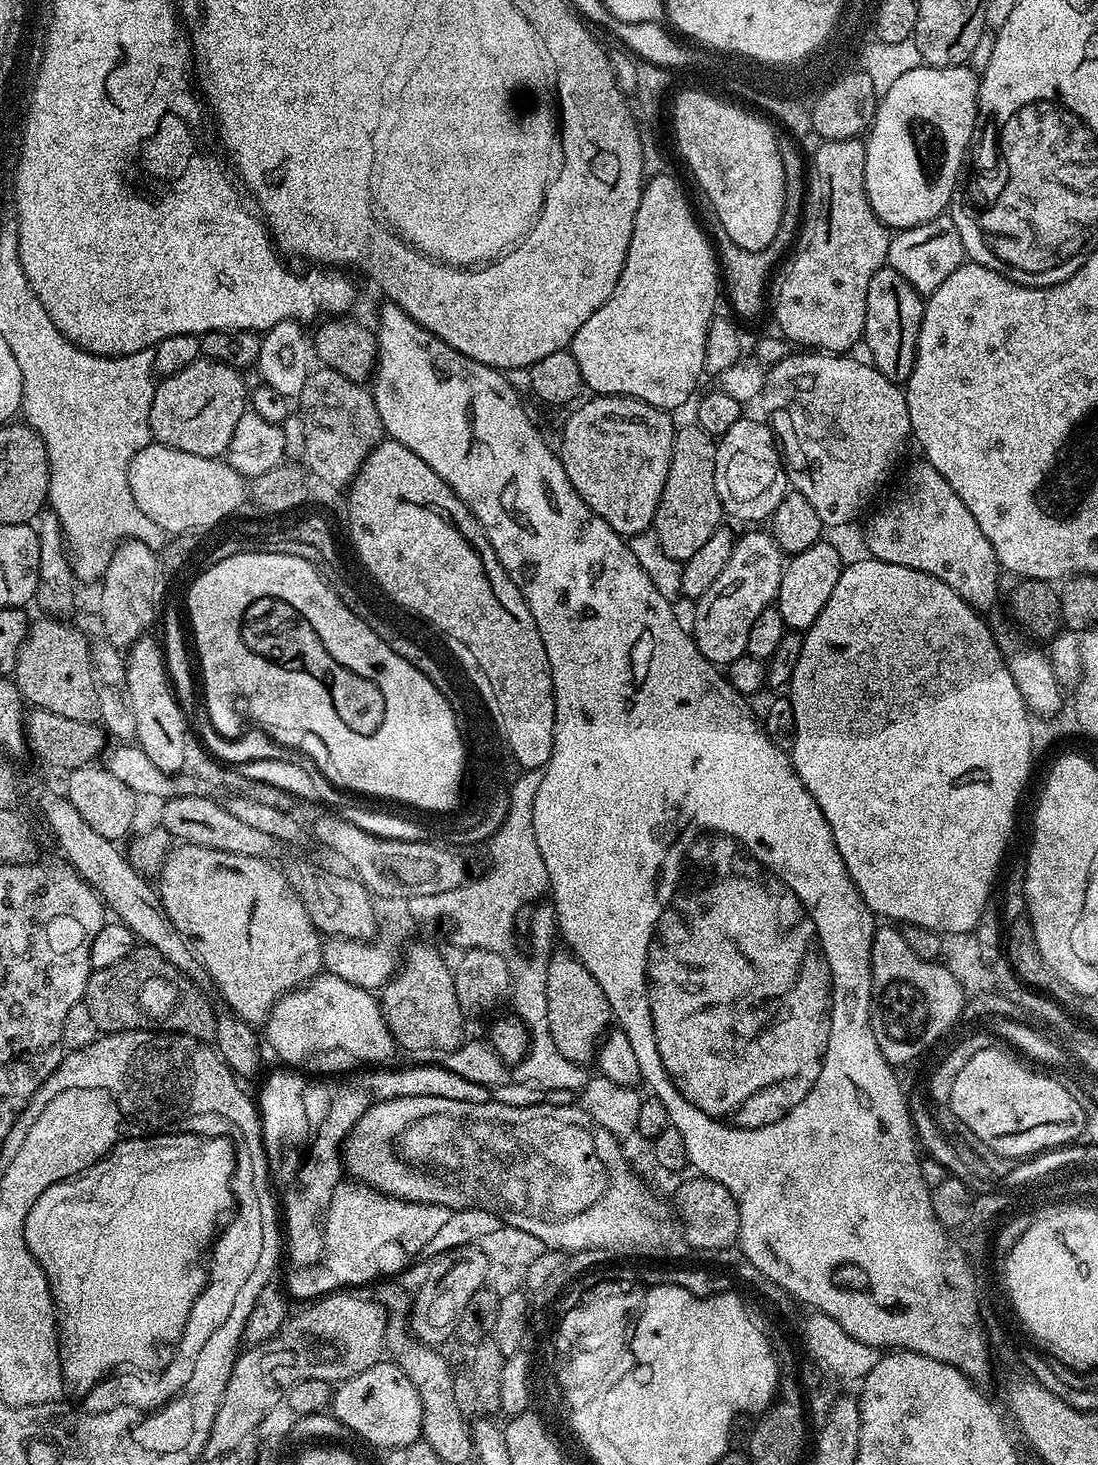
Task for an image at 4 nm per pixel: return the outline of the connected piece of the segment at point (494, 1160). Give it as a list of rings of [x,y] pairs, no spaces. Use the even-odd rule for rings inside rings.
[[[399,1096],[389,1100],[378,1100],[369,1106],[366,1114],[358,1118],[358,1122],[348,1131],[342,1145],[342,1168],[353,1181],[366,1184],[384,1192],[394,1199],[409,1200],[412,1203],[440,1204],[453,1210],[461,1208],[481,1208],[496,1215],[503,1225],[525,1231],[528,1236],[540,1239],[543,1247],[548,1250],[559,1250],[565,1254],[574,1253],[574,1246],[582,1244],[611,1243],[618,1238],[627,1240],[645,1240],[654,1231],[654,1213],[656,1212],[653,1189],[642,1188],[643,1180],[636,1168],[628,1165],[626,1157],[620,1153],[621,1141],[611,1136],[605,1128],[598,1126],[583,1108],[572,1104],[547,1104],[541,1102],[530,1106],[506,1106],[494,1099],[487,1102],[458,1102],[454,1098],[438,1098],[437,1096]],[[612,1224],[608,1230],[590,1230],[592,1226]],[[576,1228],[584,1228],[584,1236],[574,1236]]]

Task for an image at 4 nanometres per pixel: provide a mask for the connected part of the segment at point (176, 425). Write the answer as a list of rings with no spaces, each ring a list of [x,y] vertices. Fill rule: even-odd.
[[[201,358],[190,362],[186,370],[178,370],[178,374],[163,377],[156,385],[154,402],[150,406],[150,430],[153,441],[170,446],[174,450],[182,450],[186,454],[223,457],[234,438],[238,420],[250,404],[249,389],[244,389],[244,380],[240,376],[243,375],[235,368],[217,360]]]

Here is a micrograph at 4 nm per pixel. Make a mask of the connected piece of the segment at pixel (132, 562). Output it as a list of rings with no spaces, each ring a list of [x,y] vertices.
[[[128,544],[120,549],[116,561],[108,571],[108,587],[99,585],[100,620],[104,623],[103,639],[119,650],[131,648],[135,640],[149,631],[152,623],[157,623],[154,614],[160,595],[159,576],[156,576],[156,564],[151,552],[140,544]]]

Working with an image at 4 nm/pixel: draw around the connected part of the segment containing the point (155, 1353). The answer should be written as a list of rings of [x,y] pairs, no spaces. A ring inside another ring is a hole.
[[[170,1131],[167,1134],[143,1136],[140,1139],[122,1140],[108,1155],[90,1165],[80,1175],[64,1180],[43,1190],[24,1219],[24,1241],[30,1254],[45,1272],[52,1289],[52,1297],[59,1323],[61,1374],[67,1387],[80,1394],[87,1394],[102,1380],[107,1380],[117,1370],[140,1370],[136,1368],[160,1368],[169,1363],[174,1349],[180,1342],[190,1310],[206,1283],[206,1268],[202,1261],[206,1249],[213,1243],[221,1223],[220,1215],[233,1207],[232,1173],[238,1157],[233,1141],[227,1136],[199,1136],[192,1132]]]

